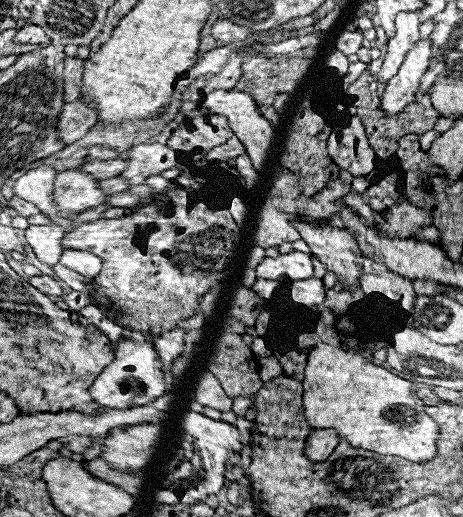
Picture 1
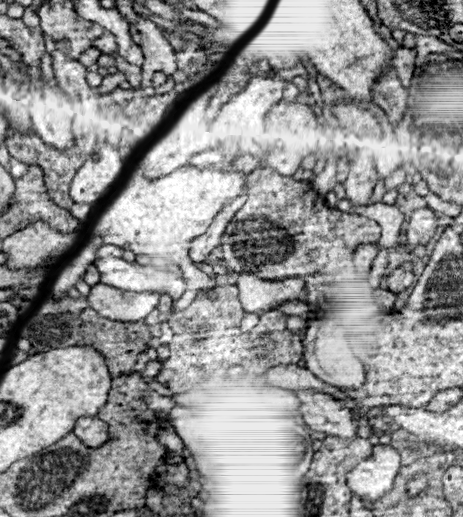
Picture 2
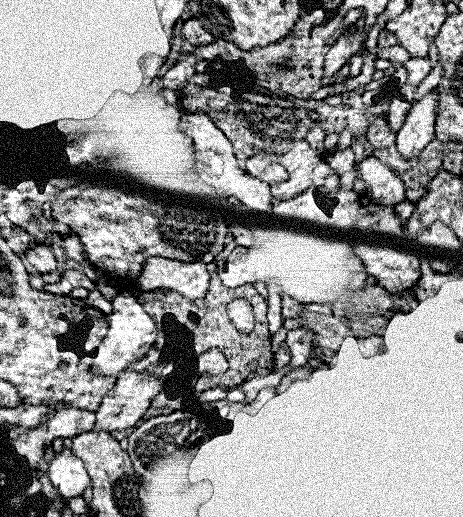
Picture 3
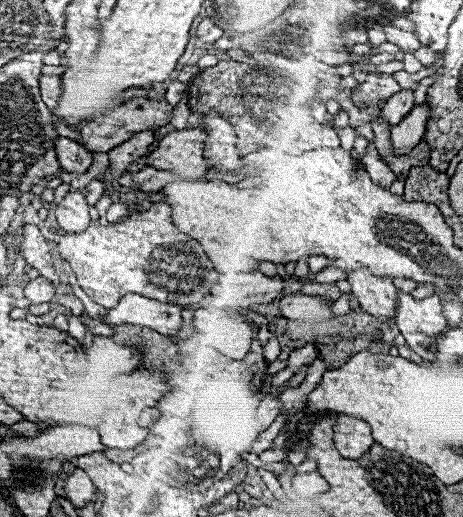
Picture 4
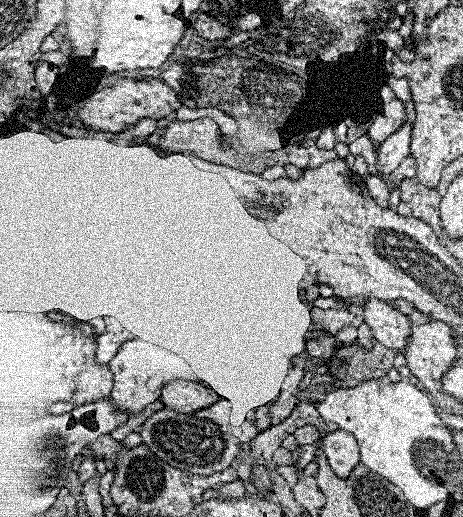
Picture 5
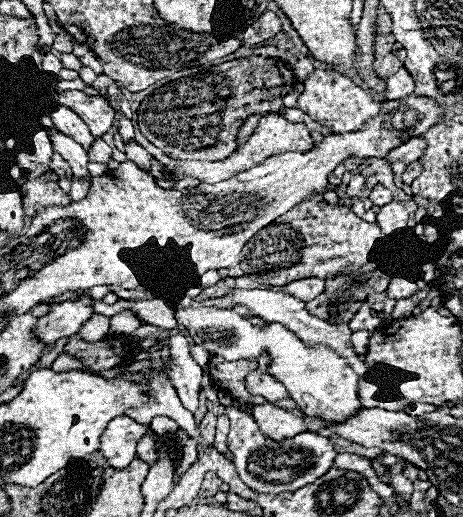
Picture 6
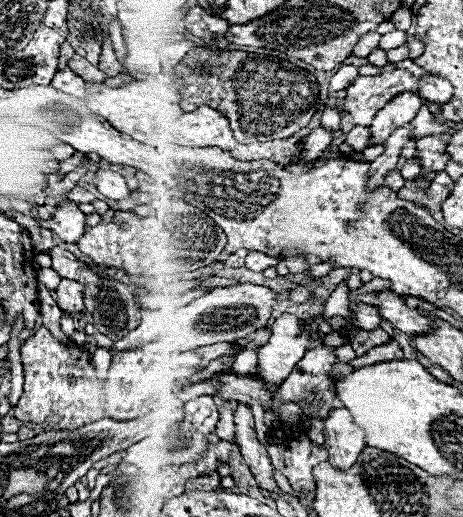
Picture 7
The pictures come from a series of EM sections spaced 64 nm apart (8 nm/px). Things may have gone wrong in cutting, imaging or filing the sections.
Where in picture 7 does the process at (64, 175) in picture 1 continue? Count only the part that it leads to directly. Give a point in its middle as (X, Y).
(70, 224)

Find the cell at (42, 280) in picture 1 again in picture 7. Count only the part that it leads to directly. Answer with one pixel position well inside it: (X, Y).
(69, 296)

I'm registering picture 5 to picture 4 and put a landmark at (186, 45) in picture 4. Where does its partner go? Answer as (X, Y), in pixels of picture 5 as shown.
(182, 38)

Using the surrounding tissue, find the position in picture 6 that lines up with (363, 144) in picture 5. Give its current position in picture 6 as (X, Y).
(96, 143)

